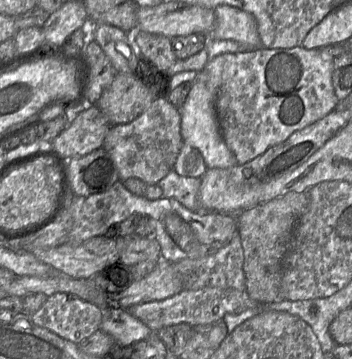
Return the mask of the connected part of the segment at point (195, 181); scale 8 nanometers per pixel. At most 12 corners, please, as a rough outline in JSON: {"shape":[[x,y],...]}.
{"shape":[[171,170],[158,184],[164,197],[193,211],[199,202],[201,178]]}

